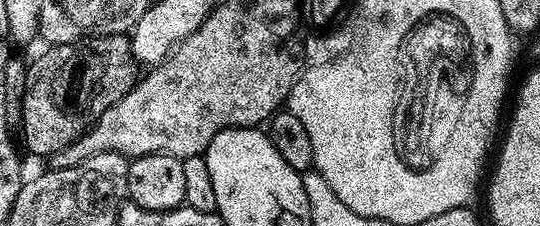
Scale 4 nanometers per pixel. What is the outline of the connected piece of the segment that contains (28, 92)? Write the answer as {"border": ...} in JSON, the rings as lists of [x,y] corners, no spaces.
{"border":[[[126,34],[92,37],[73,43],[57,43],[46,48],[47,52],[27,67],[25,89],[19,123],[23,126],[23,143],[35,155],[50,157],[74,139],[79,138],[109,105],[121,101],[125,93],[137,82],[137,64],[131,53],[131,40]]]}

